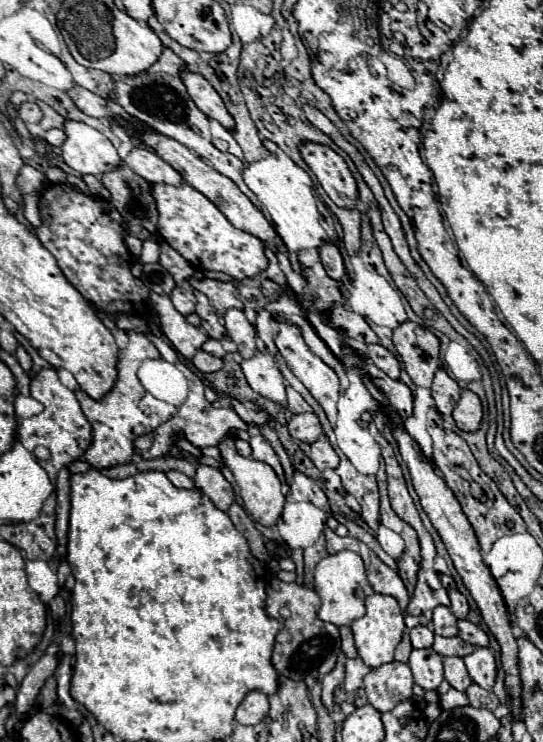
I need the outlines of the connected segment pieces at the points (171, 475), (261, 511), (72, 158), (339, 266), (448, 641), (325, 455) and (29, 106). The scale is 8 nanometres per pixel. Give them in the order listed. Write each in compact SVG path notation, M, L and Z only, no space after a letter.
M168 471L166 475L168 475L168 479L170 479L178 489L194 489L194 481L192 481L190 477L186 477L184 473L180 473L180 471Z
M226 437L220 445L220 455L222 459L226 461L228 469L234 473L234 479L240 487L240 497L244 501L244 507L252 513L252 519L264 527L274 527L276 521L280 519L280 513L282 513L282 507L284 507L284 493L282 493L282 487L280 487L280 481L274 473L274 469L266 463L260 463L252 457L242 457L238 455L236 447L234 447L234 439L232 437Z
M72 119L64 121L62 131L66 133L66 139L60 147L62 159L70 169L80 175L90 173L96 177L116 169L120 157L114 145L100 131Z
M328 243L328 245L322 245L318 249L318 253L320 253L320 261L322 261L326 273L332 279L342 279L342 275L344 275L344 261L342 261L342 255L340 255L338 247L334 243Z
M436 635L432 649L442 655L442 657L466 657L468 653L474 651L474 647L460 637L440 637Z
M322 435L318 441L314 441L311 445L310 459L312 463L324 471L324 469L336 469L338 467L338 455L336 451L330 447L326 435Z
M22 103L18 107L18 115L20 115L20 119L24 123L38 123L40 117L42 117L42 111L40 111L40 107L36 103Z

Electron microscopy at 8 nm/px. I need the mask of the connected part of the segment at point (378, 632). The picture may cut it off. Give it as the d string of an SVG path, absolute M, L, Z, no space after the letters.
M380 593L366 597L366 615L352 623L352 633L354 633L354 641L356 641L356 649L358 649L360 659L372 669L376 669L384 663L392 663L394 649L400 643L404 629L406 629L404 613L398 607L398 601L394 597L380 595Z

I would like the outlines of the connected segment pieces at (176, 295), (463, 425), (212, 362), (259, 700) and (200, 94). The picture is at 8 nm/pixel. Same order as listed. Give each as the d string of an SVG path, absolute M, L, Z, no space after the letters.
M174 287L174 291L172 291L170 297L172 297L174 307L176 307L182 315L192 313L194 307L196 307L196 297L194 297L192 289L188 289L188 287Z
M462 391L462 397L452 413L460 431L478 431L482 421L482 401L472 391Z
M202 349L192 357L192 363L194 363L194 367L196 367L198 371L202 371L204 375L208 375L208 373L216 373L216 371L222 367L222 359L212 357L212 355L204 353Z
M248 693L236 709L236 723L256 725L268 715L268 697L264 693Z
M182 69L182 79L184 85L192 97L192 101L196 103L196 107L210 119L216 119L224 129L232 131L232 115L228 113L224 101L220 99L220 95L216 93L216 89L198 73L192 73L188 69Z

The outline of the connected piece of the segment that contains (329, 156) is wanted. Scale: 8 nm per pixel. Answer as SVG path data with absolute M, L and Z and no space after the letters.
M306 141L302 147L302 157L318 177L326 195L342 209L356 209L356 179L352 177L344 159L330 147Z

